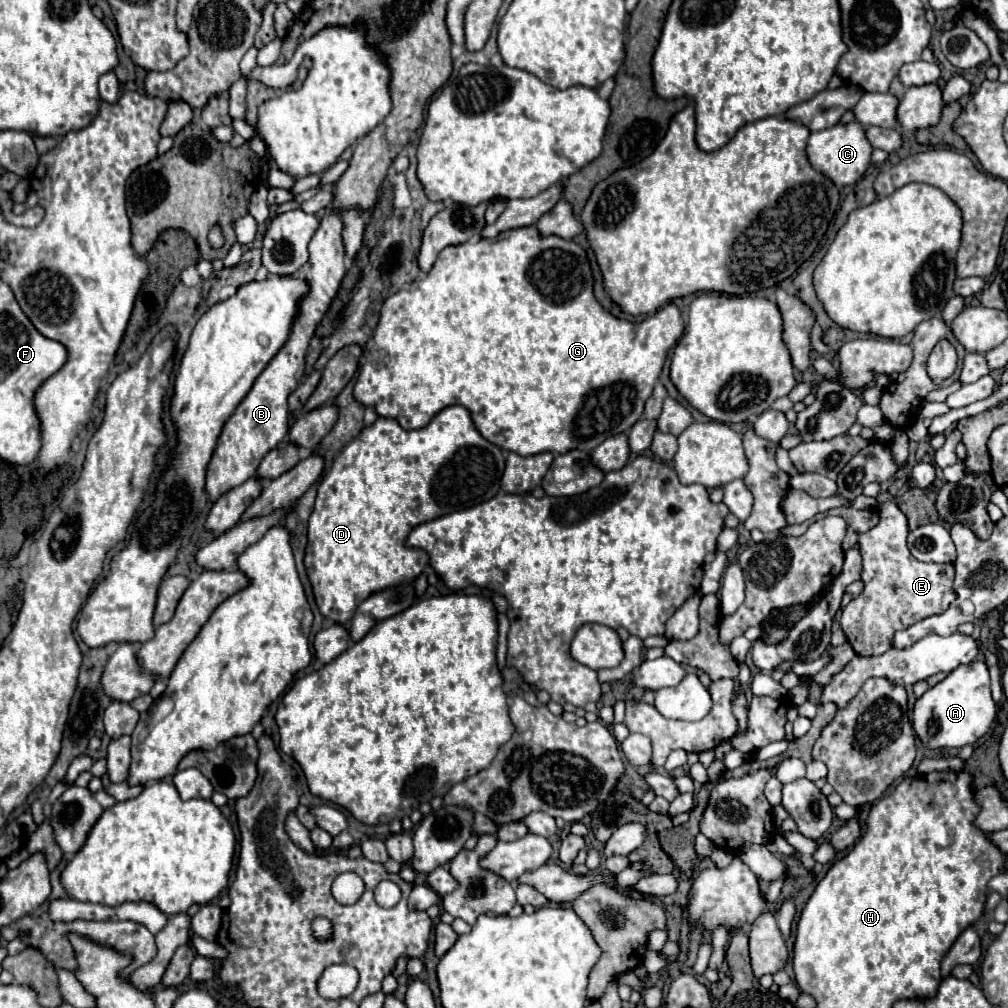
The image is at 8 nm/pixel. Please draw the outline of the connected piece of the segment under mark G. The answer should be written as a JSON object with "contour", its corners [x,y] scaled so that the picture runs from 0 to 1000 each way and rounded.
{"contour":[[[532,224],[512,226],[498,230],[490,238],[468,238],[460,240],[456,244],[442,244],[435,258],[431,260],[429,268],[423,272],[423,276],[409,280],[405,286],[393,290],[391,294],[383,296],[377,306],[375,323],[369,331],[369,341],[365,343],[361,351],[361,361],[357,363],[353,381],[351,381],[351,395],[359,403],[371,405],[375,413],[391,415],[401,427],[421,425],[429,413],[433,413],[437,407],[448,401],[460,403],[470,421],[472,427],[488,440],[492,440],[498,446],[512,448],[516,452],[530,452],[536,448],[548,448],[548,450],[562,450],[563,446],[589,446],[605,433],[617,431],[625,427],[635,415],[639,407],[639,399],[647,391],[647,385],[657,369],[657,363],[661,359],[663,347],[673,339],[673,335],[679,329],[675,308],[669,302],[661,302],[651,312],[639,315],[637,319],[623,319],[613,317],[605,310],[601,310],[587,292],[587,268],[585,260],[581,256],[581,250],[560,236],[544,234],[536,236]]]}

